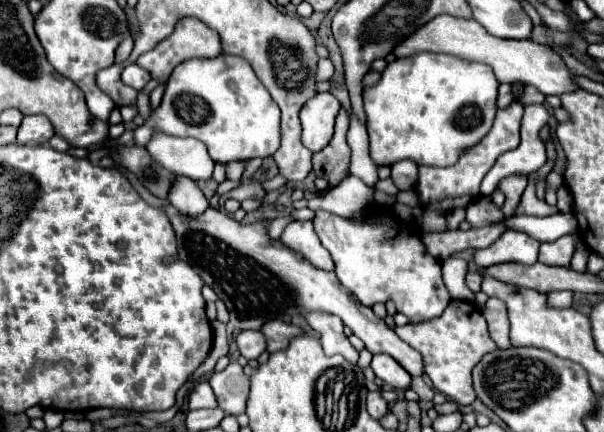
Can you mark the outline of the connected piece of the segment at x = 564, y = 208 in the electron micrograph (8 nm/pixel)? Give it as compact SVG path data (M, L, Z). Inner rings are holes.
M566 186L558 188L558 210L560 212L572 212L572 192Z

